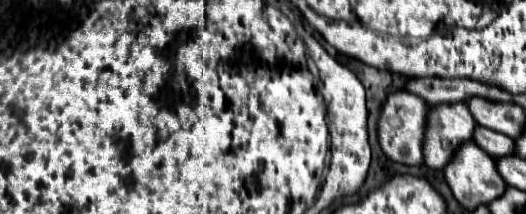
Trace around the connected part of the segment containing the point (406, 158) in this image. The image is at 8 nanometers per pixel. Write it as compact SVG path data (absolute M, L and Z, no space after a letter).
M395 90L389 92L381 104L379 120L377 120L377 136L381 150L399 164L415 166L423 162L421 156L421 138L423 138L423 114L427 114L427 102L423 98L407 92L407 90Z

